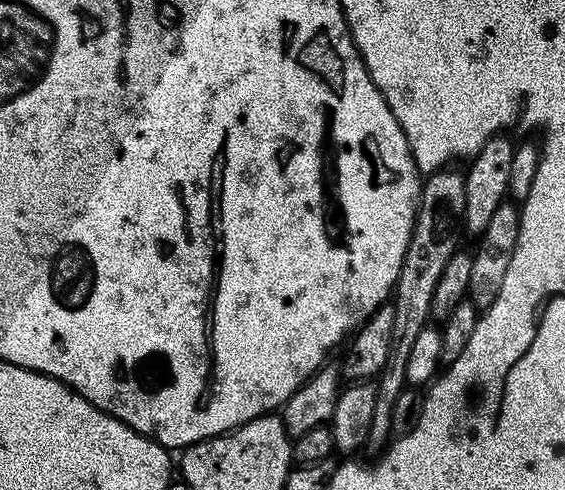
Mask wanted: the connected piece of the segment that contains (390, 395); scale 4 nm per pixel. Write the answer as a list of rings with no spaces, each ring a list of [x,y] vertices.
[[[439,170],[425,177],[422,199],[418,201],[418,216],[414,220],[414,233],[404,254],[398,281],[394,283],[392,303],[396,310],[396,319],[392,322],[392,347],[388,349],[388,362],[384,362],[376,377],[376,414],[372,418],[368,441],[369,447],[378,448],[377,450],[385,449],[391,439],[392,406],[402,389],[407,387],[408,354],[416,343],[420,330],[424,330],[431,323],[432,293],[436,291],[436,282],[444,271],[444,266],[448,266],[448,258],[452,258],[455,252],[459,251],[458,239],[464,236],[466,177],[461,171],[450,171],[454,170]]]

